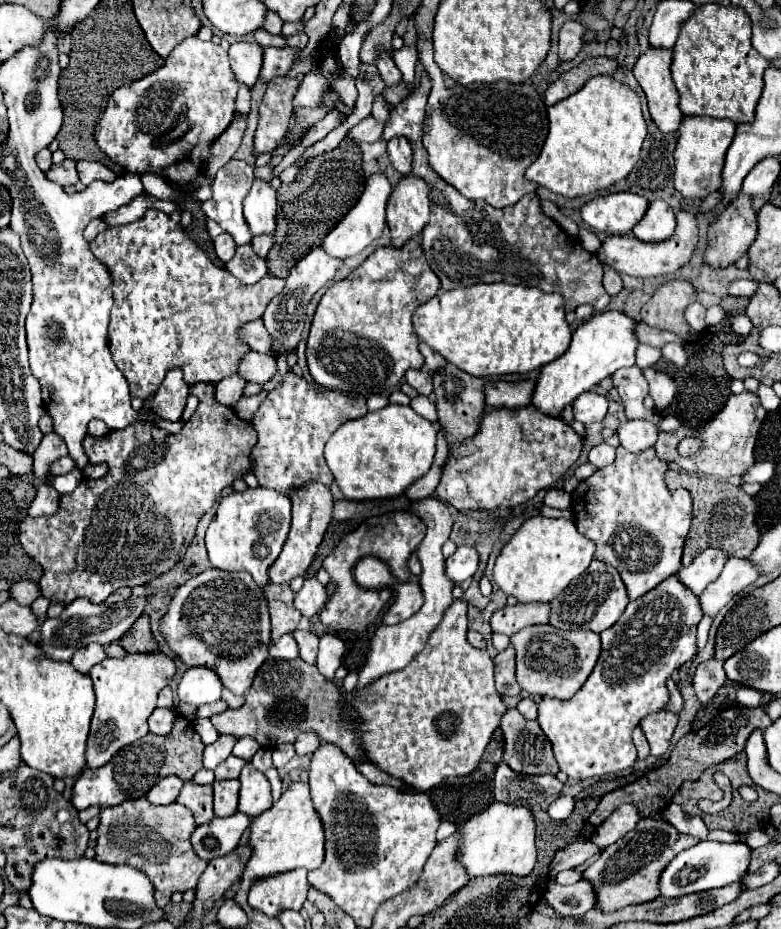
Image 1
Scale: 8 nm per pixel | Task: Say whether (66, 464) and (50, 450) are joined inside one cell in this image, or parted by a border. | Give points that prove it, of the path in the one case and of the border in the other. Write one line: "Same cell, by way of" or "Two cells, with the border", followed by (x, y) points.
Two cells, with the border (52, 478), (49, 475), (49, 465), (51, 463), (54, 463), (58, 458), (63, 458), (64, 456), (69, 455)

